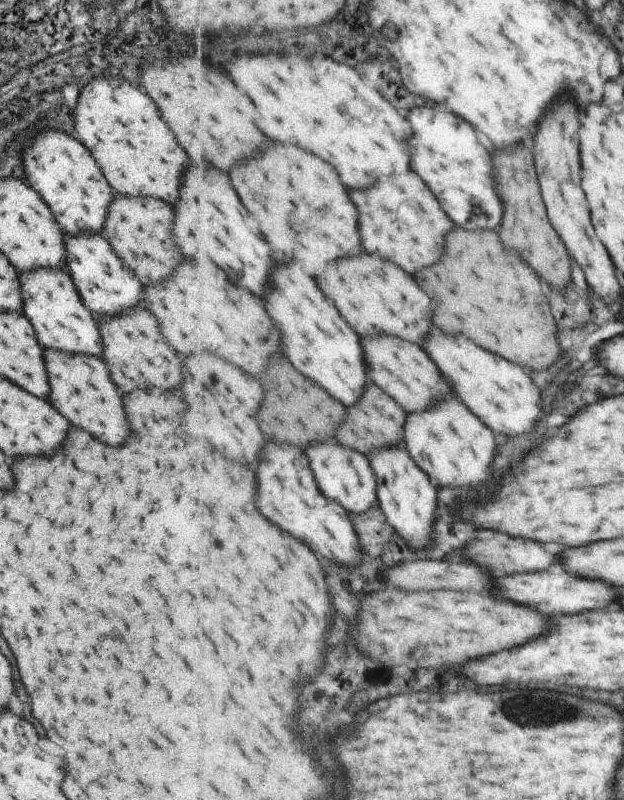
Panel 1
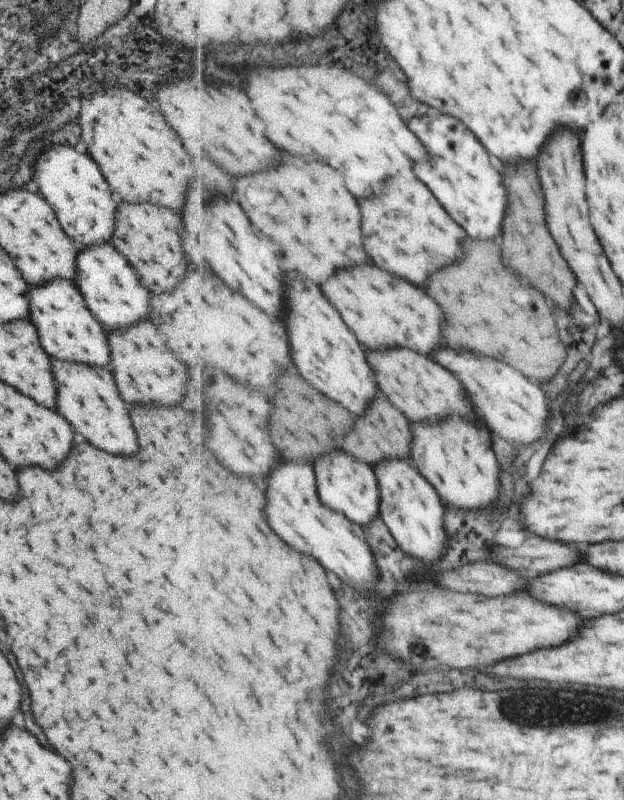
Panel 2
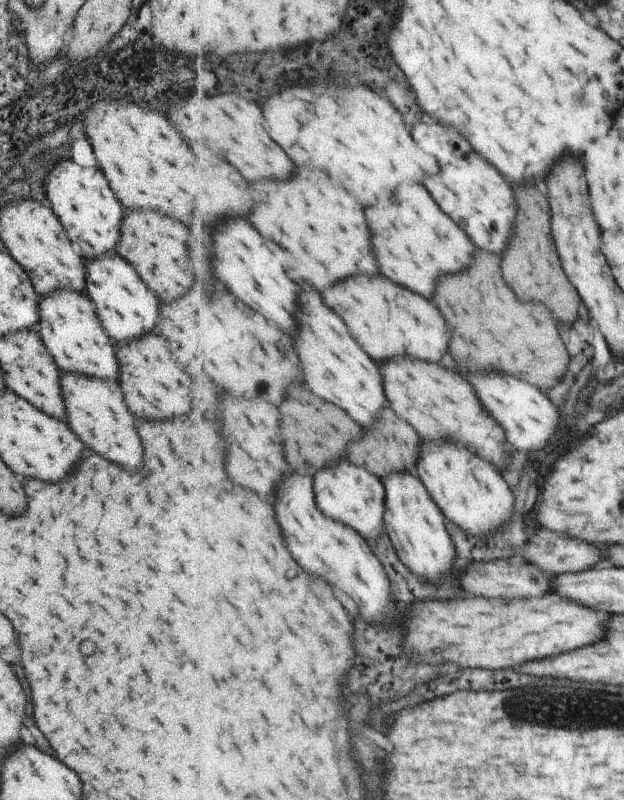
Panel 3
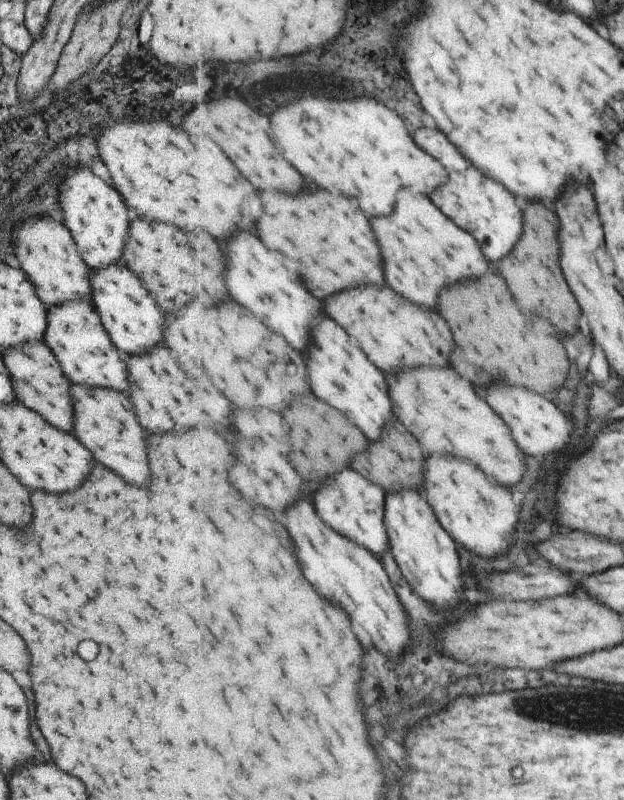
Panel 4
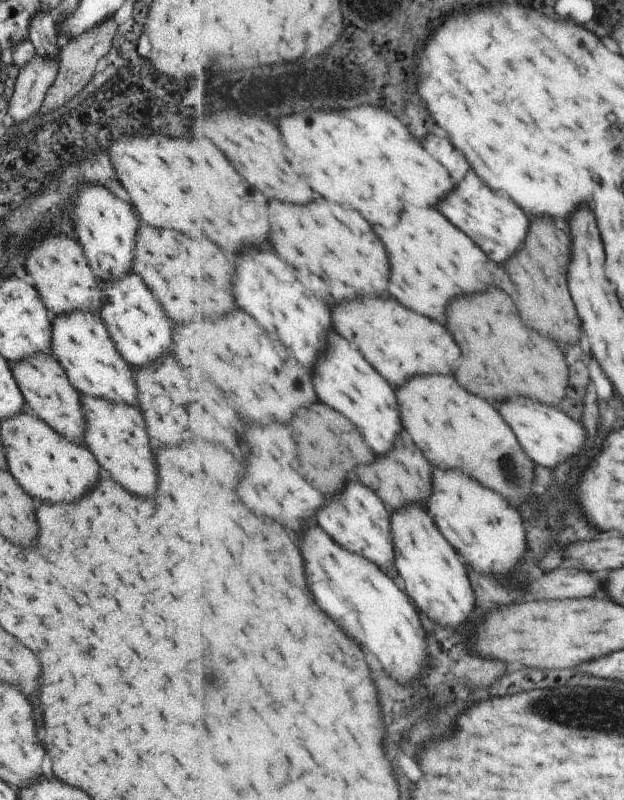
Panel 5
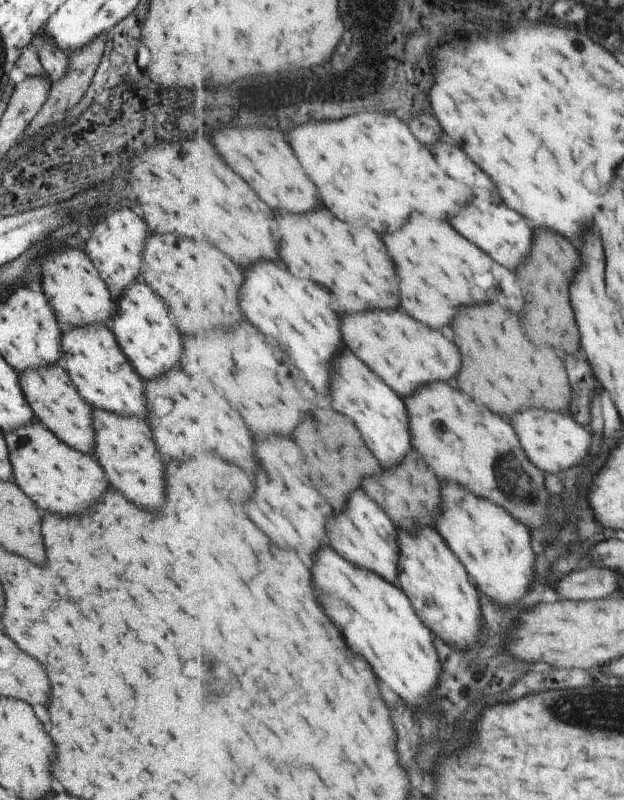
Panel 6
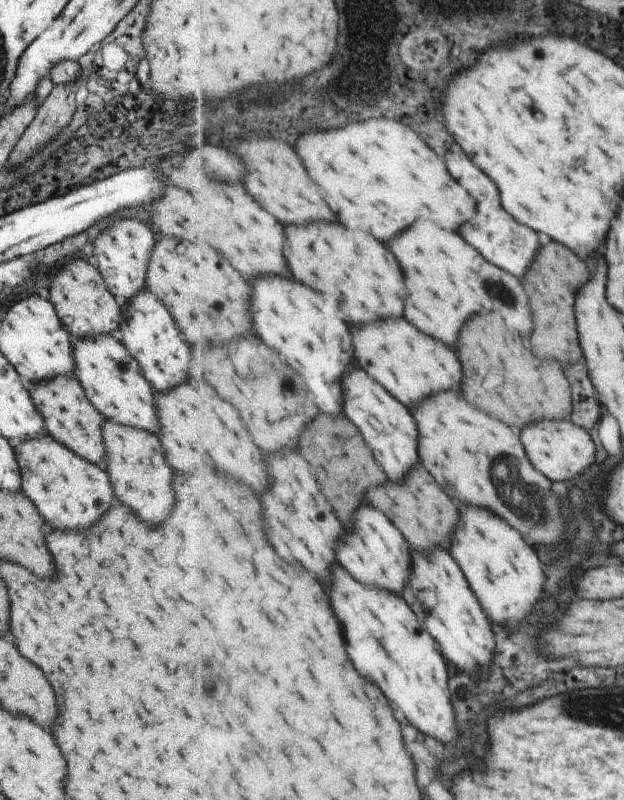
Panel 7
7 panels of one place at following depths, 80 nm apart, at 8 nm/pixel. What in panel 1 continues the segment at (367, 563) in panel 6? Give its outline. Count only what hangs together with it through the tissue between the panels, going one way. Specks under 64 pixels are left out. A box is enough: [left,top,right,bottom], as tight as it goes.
[307,442,378,514]

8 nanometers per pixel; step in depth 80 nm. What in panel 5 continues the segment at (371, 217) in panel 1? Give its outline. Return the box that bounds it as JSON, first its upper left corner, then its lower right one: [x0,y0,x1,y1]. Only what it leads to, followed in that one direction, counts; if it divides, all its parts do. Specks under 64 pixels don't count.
[375,204,517,320]

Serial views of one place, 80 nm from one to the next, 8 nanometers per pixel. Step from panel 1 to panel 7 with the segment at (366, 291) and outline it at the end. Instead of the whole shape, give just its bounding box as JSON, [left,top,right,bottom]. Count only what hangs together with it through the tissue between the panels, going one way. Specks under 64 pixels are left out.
[351,318,463,408]

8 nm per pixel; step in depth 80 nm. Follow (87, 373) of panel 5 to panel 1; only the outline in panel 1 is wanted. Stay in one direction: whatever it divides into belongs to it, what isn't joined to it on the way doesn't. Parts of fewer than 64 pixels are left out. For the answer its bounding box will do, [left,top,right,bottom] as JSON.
[17,267,101,354]

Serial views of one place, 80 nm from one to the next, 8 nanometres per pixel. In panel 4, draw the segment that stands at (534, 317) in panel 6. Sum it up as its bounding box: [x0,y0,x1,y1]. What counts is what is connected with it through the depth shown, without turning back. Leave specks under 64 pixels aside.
[501,202,581,334]

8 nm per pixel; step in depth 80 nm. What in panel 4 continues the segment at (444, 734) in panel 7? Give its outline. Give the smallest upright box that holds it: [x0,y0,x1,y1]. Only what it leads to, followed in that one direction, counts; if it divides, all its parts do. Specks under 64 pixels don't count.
[287,496,411,658]

